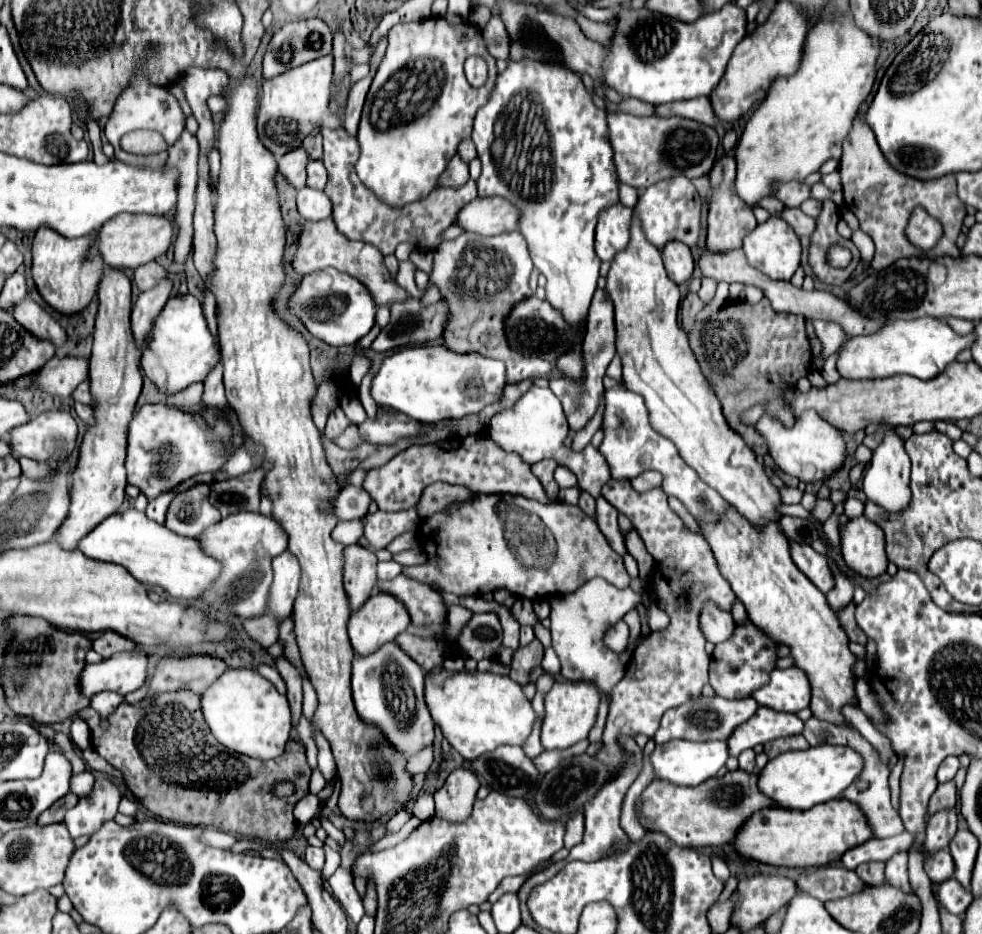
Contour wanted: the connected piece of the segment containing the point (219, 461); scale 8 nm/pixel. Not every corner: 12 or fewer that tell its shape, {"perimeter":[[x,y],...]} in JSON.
{"perimeter":[[183,409],[129,423],[127,479],[155,499],[235,451],[219,411],[205,433]]}

